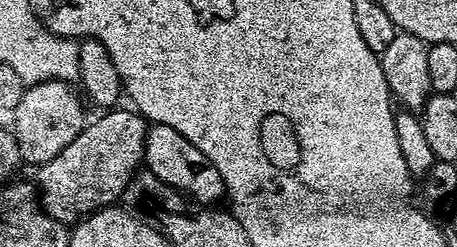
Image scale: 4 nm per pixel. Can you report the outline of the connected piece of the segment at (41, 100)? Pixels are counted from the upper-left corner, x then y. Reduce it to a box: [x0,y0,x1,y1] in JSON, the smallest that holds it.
[16,79,86,165]

